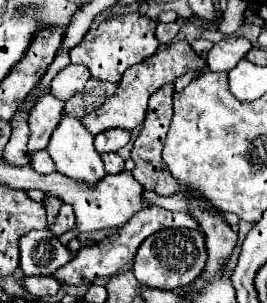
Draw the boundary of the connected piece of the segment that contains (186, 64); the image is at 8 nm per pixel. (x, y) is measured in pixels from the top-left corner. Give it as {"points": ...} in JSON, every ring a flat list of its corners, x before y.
{"points":[[178,39,168,49,158,51,152,57,148,57,146,61,130,67,124,73,122,81,118,83,118,93,114,93,100,109,86,115,82,119,82,123,90,129,92,135,96,135,100,131,106,131,106,129,114,129,114,127,134,129,136,125,142,125,142,121,146,117,148,99,150,99,152,93,156,93,166,83,174,83,178,77,182,77,190,71,198,71,198,69,206,69,206,67,208,67,206,61,192,49,192,45,186,39]]}

